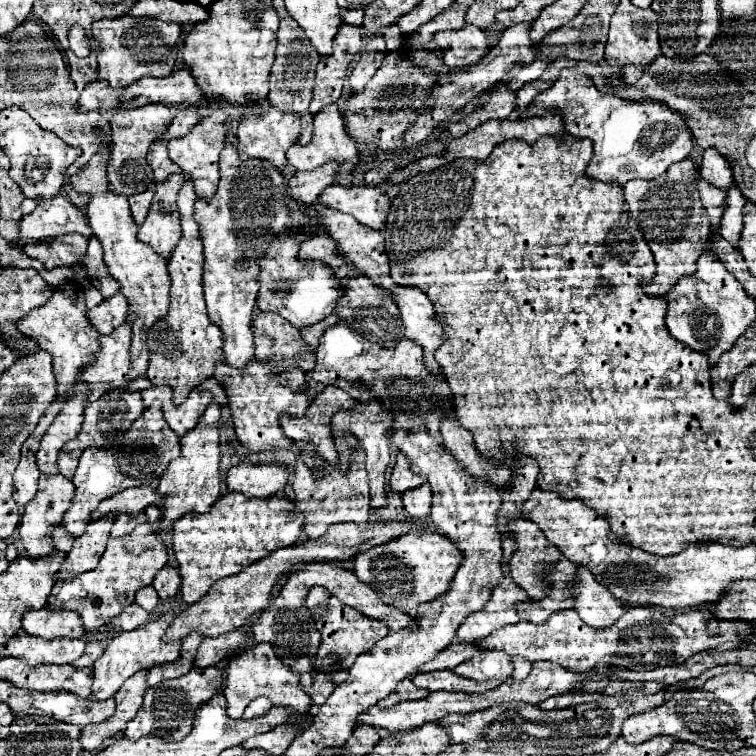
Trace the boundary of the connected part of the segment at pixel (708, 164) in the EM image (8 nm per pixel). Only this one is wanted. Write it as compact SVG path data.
M715 149L705 151L701 163L701 177L719 189L729 189L734 184L731 165Z

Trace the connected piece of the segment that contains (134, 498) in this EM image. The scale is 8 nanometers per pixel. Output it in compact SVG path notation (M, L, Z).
M143 485L143 487L133 487L133 489L125 489L119 491L117 495L101 501L101 505L97 505L97 509L91 513L91 519L103 519L103 517L117 517L121 513L127 515L139 515L145 507L155 505L161 499L161 495L155 491L155 487L151 485Z

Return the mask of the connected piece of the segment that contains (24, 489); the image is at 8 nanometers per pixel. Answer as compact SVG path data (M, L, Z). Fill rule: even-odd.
M23 453L19 469L13 475L13 499L19 507L25 507L37 493L37 465L35 453Z

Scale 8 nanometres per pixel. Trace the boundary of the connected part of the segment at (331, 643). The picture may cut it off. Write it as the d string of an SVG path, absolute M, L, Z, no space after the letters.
M313 587L305 599L305 605L313 611L313 613L321 613L325 615L317 627L323 635L323 641L321 641L321 647L319 647L319 653L315 657L315 667L319 671L325 671L325 673L331 673L331 671L341 671L341 669L349 669L355 659L361 655L361 653L367 653L379 639L383 639L389 629L385 623L377 621L377 619L369 619L361 613L357 613L353 607L347 607L345 603L337 601L337 597L325 593L323 587Z

